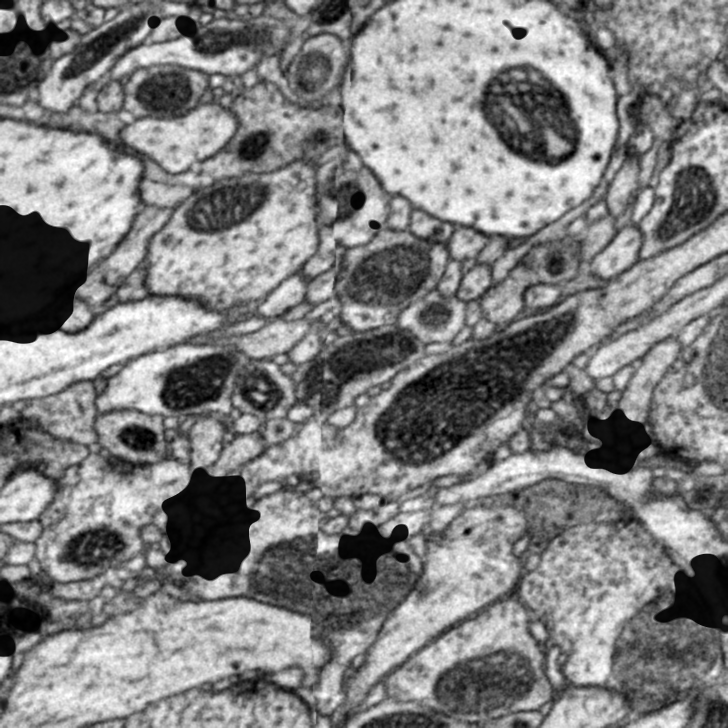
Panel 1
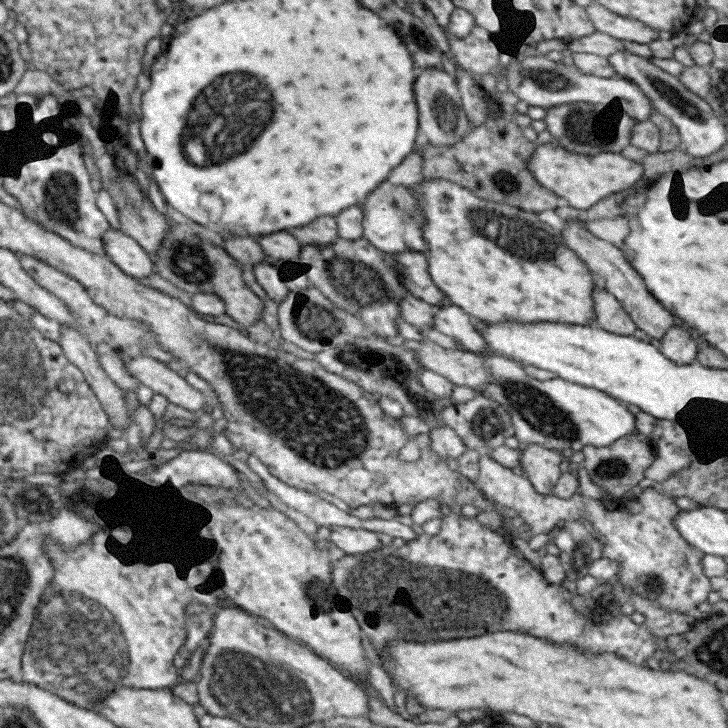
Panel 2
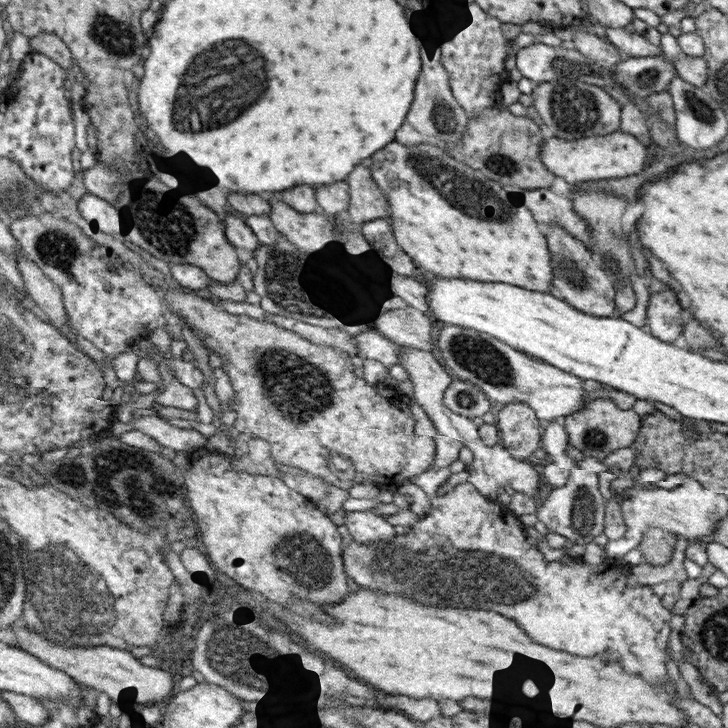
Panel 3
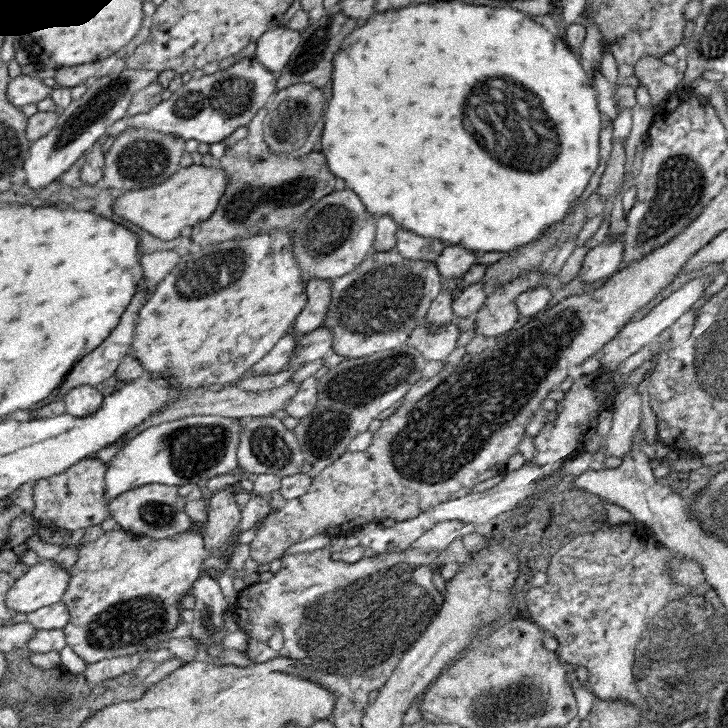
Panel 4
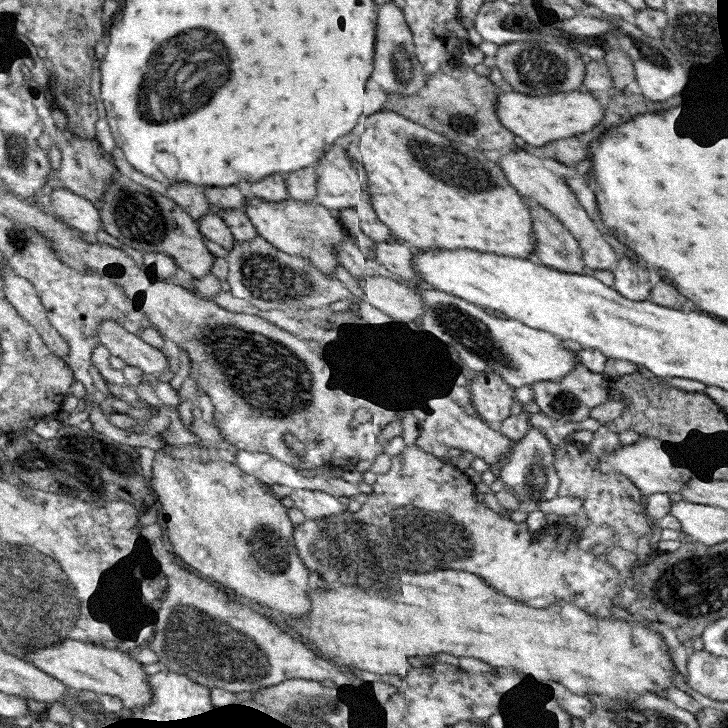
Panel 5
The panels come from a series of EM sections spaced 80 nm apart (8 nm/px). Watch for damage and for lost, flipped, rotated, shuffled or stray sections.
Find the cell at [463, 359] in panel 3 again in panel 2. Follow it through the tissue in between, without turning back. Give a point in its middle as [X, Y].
[559, 415]

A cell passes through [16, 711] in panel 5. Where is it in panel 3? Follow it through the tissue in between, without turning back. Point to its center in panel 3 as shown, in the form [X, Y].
[29, 710]

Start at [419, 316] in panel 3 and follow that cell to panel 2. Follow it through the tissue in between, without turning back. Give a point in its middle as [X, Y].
[467, 369]

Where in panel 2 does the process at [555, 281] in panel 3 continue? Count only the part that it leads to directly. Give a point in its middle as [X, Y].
[609, 315]

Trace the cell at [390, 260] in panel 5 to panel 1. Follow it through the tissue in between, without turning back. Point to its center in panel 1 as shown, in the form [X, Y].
[293, 290]

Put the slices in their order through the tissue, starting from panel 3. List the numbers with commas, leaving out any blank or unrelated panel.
3, 5, 2, 1, 4

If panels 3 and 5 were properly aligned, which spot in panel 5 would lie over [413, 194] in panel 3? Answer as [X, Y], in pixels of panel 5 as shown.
[381, 157]

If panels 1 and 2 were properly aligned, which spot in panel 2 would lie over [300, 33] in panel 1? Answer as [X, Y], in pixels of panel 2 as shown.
[454, 66]

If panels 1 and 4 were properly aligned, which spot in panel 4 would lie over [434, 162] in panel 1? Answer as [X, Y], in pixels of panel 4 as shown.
[415, 179]

